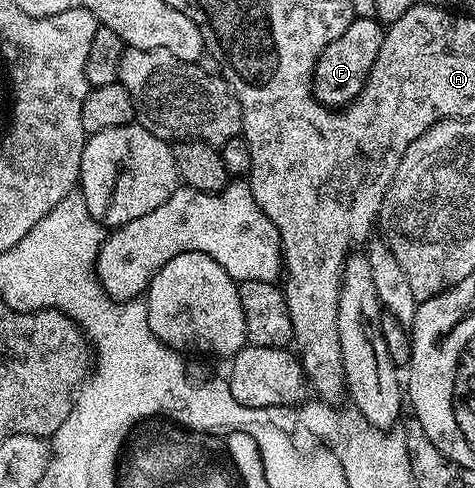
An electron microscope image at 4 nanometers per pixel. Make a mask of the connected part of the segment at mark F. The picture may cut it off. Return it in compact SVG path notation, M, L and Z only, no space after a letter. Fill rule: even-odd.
M360 17L351 21L343 27L340 38L332 38L332 42L320 50L320 58L316 58L314 96L328 109L343 109L358 97L376 62L376 54L382 49L384 28L377 19Z

